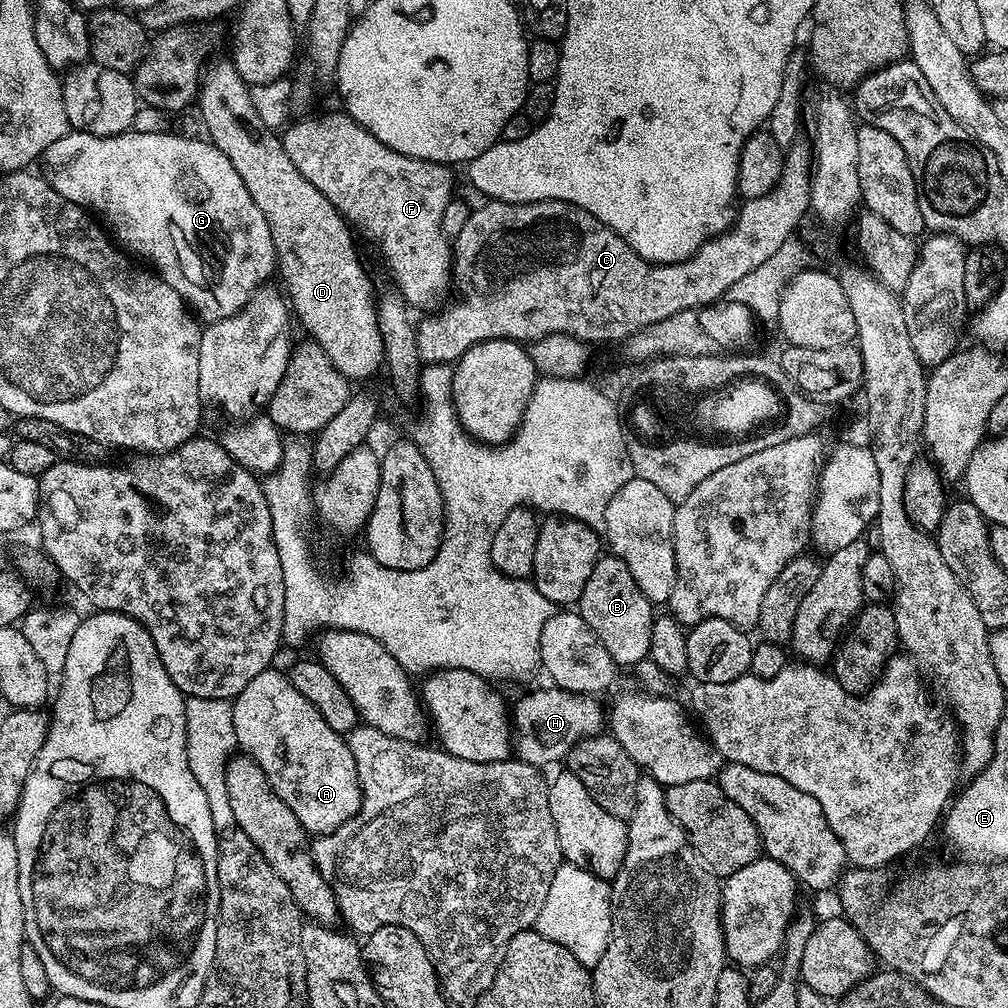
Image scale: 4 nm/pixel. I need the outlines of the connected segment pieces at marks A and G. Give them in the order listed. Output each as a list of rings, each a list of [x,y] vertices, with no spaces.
[[[275,667],[267,668],[262,674],[258,674],[232,700],[234,710],[234,734],[237,745],[262,766],[270,786],[294,810],[294,818],[302,822],[304,831],[316,836],[324,836],[328,832],[338,830],[348,820],[353,820],[360,809],[360,779],[358,778],[358,766],[354,762],[354,754],[350,754],[350,746],[347,739],[341,733],[330,730],[326,718],[310,706],[310,701],[302,698],[298,690],[288,680],[283,671],[276,672]]]
[[[70,130],[54,146],[44,151],[42,157],[42,175],[50,187],[58,190],[62,198],[92,211],[95,215],[102,214],[103,223],[110,222],[113,237],[120,243],[121,249],[129,255],[138,254],[150,262],[153,271],[158,274],[166,284],[169,284],[197,317],[206,324],[220,321],[238,312],[251,299],[253,293],[263,285],[275,273],[277,269],[276,251],[274,250],[273,238],[270,235],[269,223],[266,222],[262,210],[254,203],[245,182],[239,177],[238,172],[231,165],[230,160],[211,141],[196,138],[184,138],[178,132],[163,132],[162,134],[142,134],[135,130],[129,130],[118,135],[98,136],[86,132]]]

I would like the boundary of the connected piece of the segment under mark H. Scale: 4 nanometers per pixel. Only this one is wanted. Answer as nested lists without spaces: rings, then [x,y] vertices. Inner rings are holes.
[[[548,686],[545,692],[526,693],[520,700],[524,708],[517,712],[515,709],[514,712],[514,736],[518,741],[519,759],[525,764],[537,766],[556,764],[559,760],[561,763],[568,757],[572,747],[593,731],[590,721],[580,721],[580,712],[587,710],[588,702],[587,695],[577,695],[555,686]]]

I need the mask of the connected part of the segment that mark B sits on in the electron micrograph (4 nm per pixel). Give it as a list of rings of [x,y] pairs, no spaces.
[[[611,554],[601,555],[594,570],[590,570],[586,590],[582,590],[580,595],[578,613],[609,651],[616,665],[635,666],[641,660],[649,659],[654,606],[646,594],[638,590],[638,582],[634,582],[634,574],[630,574],[630,566],[626,566],[622,558]]]

